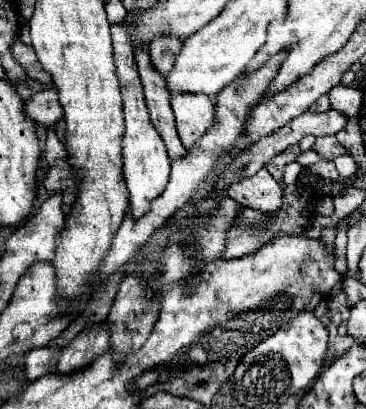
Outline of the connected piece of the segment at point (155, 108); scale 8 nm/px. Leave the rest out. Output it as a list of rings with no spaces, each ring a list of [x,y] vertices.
[[[146,47],[136,49],[136,63],[140,71],[140,79],[144,85],[144,97],[146,97],[146,107],[150,113],[150,119],[160,133],[160,137],[166,143],[168,157],[170,159],[180,159],[186,157],[186,149],[180,143],[180,137],[176,133],[176,123],[174,123],[174,113],[170,107],[170,93],[164,87],[164,77],[158,77],[154,69],[150,69],[150,55]]]

